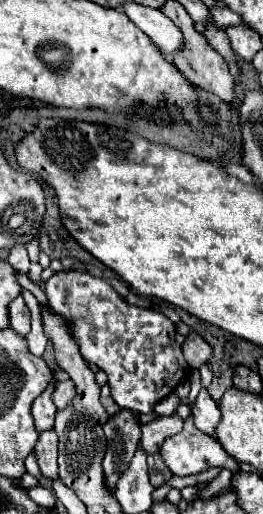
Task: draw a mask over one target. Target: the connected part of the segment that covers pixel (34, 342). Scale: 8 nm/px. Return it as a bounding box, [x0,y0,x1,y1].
[22,289,48,357]

